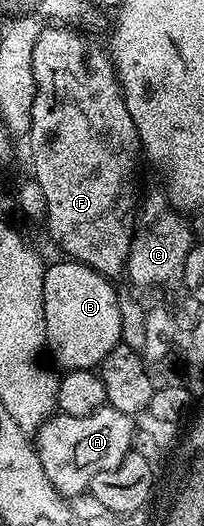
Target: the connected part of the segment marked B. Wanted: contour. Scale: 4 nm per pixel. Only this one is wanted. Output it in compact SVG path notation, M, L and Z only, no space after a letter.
M71 258L61 259L61 264L49 263L44 270L44 321L46 322L47 351L61 364L61 369L71 370L73 368L95 369L114 350L116 344L121 343L120 336L120 300L112 289L113 281L96 272L90 266L77 264Z

